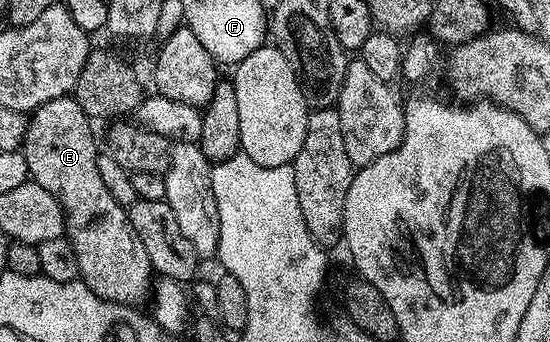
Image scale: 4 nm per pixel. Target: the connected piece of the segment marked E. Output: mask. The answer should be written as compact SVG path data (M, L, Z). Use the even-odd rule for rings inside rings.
M75 95L54 98L40 105L27 117L28 128L24 131L22 151L26 158L26 166L31 183L42 186L42 190L50 190L64 211L64 226L67 239L74 246L74 255L78 257L79 279L98 298L109 304L125 306L139 305L139 300L147 301L154 288L152 263L146 254L146 246L138 238L138 234L128 224L126 208L114 200L99 174L98 148L96 136L92 133L93 121L82 110Z

